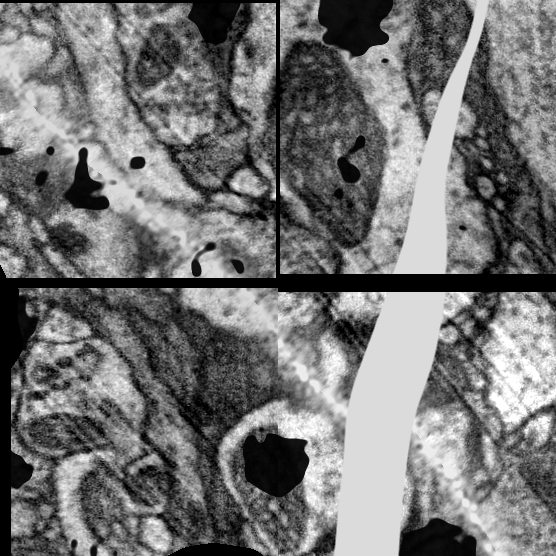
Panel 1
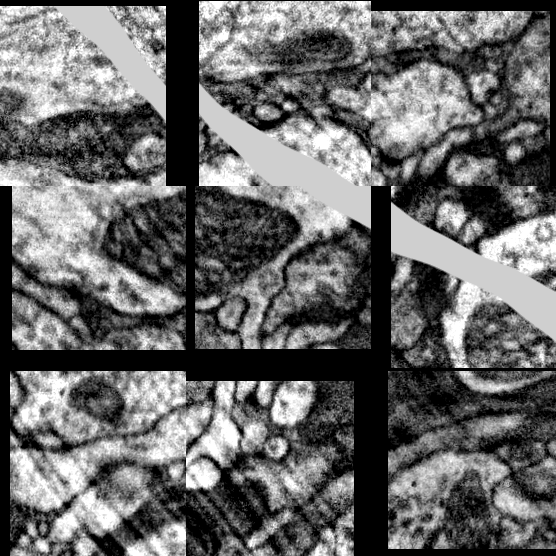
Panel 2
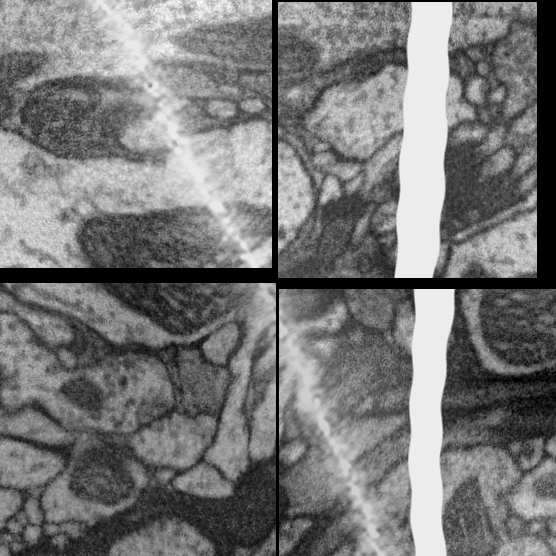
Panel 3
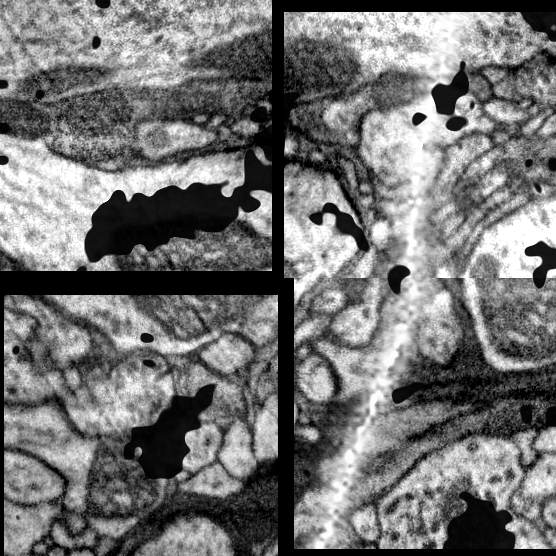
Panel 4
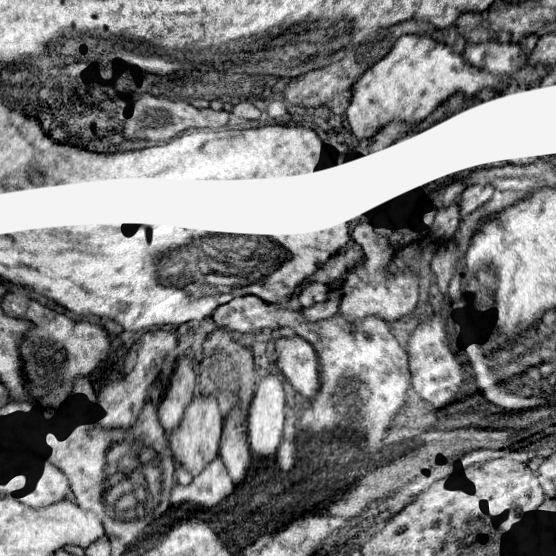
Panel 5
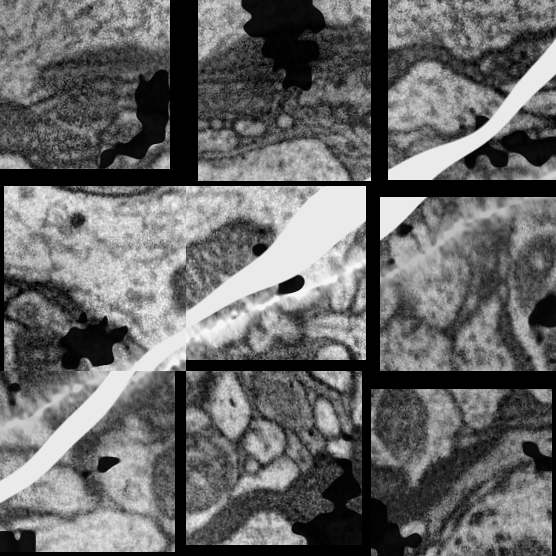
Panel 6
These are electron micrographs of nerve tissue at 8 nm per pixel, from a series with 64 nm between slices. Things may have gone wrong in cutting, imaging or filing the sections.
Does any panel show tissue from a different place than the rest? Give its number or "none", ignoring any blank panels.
none

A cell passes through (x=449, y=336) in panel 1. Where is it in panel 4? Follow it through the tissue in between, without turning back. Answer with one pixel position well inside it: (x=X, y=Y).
(x=380, y=235)

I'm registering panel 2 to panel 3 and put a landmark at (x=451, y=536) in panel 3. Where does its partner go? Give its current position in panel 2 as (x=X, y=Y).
(x=452, y=530)

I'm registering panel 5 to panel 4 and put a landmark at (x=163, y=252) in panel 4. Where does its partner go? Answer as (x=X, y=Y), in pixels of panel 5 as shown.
(x=194, y=250)

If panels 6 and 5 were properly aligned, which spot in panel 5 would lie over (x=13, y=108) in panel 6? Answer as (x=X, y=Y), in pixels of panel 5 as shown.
(x=30, y=65)

